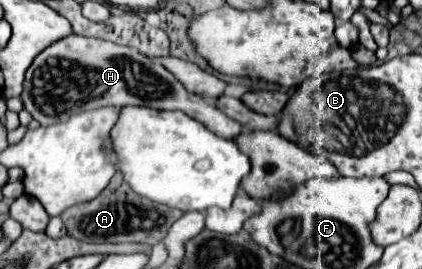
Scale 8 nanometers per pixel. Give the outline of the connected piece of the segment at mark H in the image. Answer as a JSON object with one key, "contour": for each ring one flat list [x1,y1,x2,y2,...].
{"contour":[[75,33,49,45,35,57,25,73,21,99,25,109,33,115,32,118,25,109,18,114,23,126,28,126,33,119,37,119,41,125,53,125,65,121,75,111,95,109,103,105,139,105,159,111,179,109,193,119,205,123,213,133,225,139,233,139,243,131,237,121,229,119,217,105,209,103,205,97,187,91,181,81,171,75,171,71,161,67,161,63,153,61,151,57,139,53,133,47,117,45,105,39,89,39]]}

